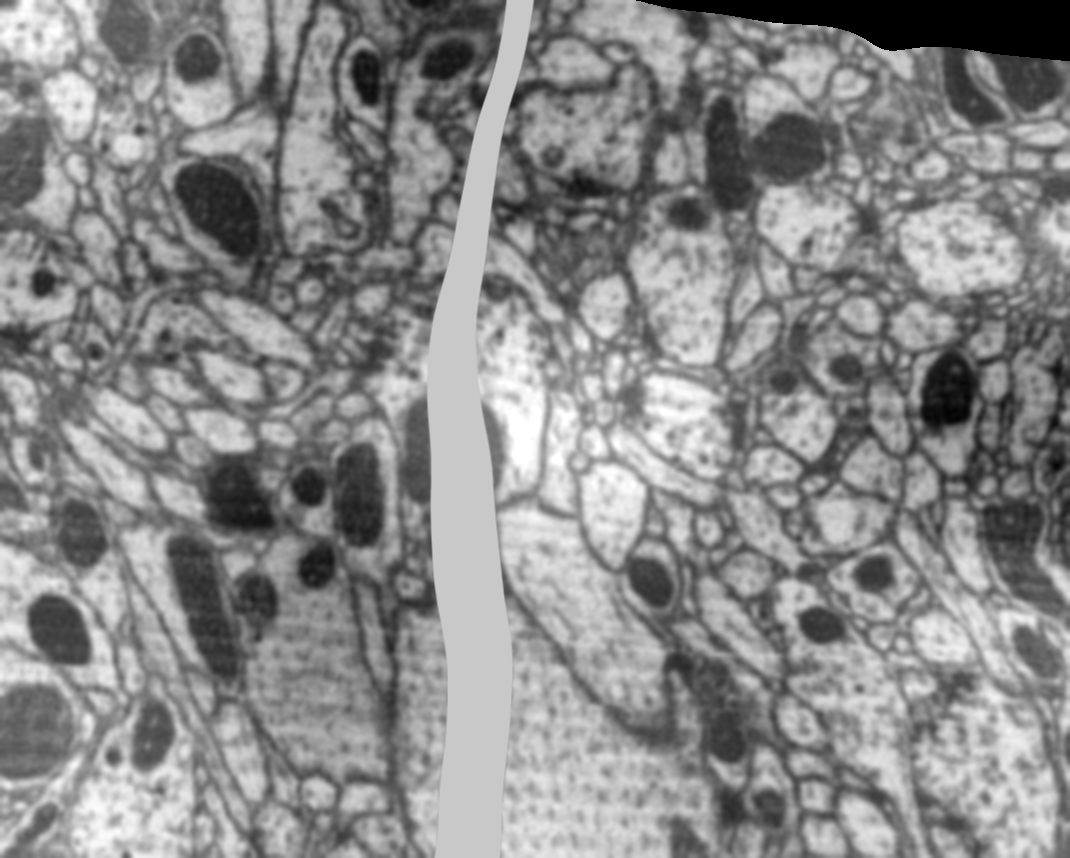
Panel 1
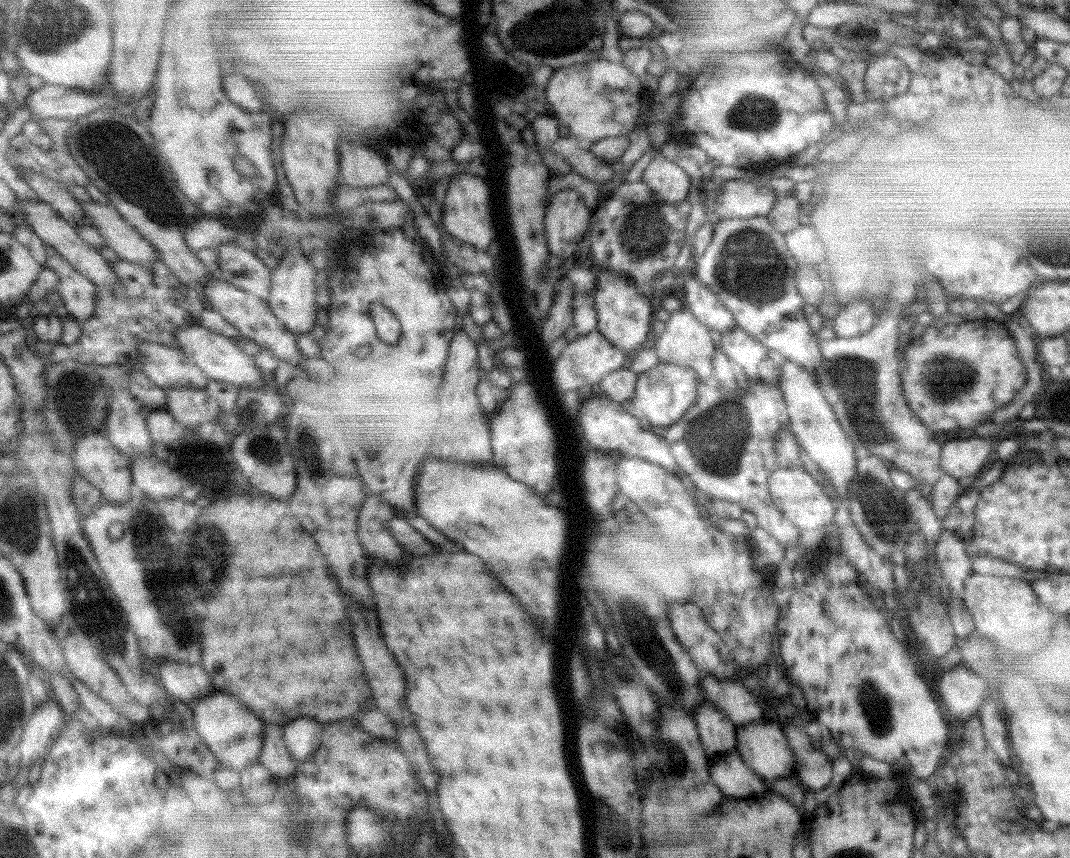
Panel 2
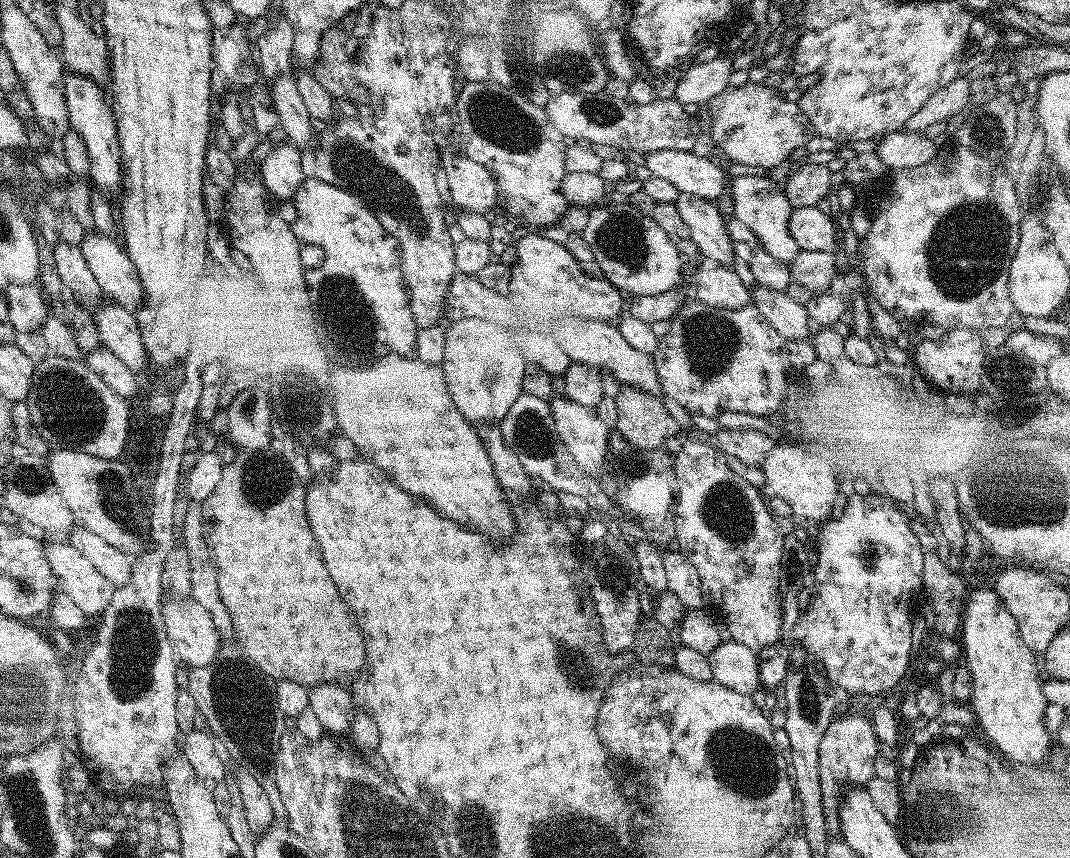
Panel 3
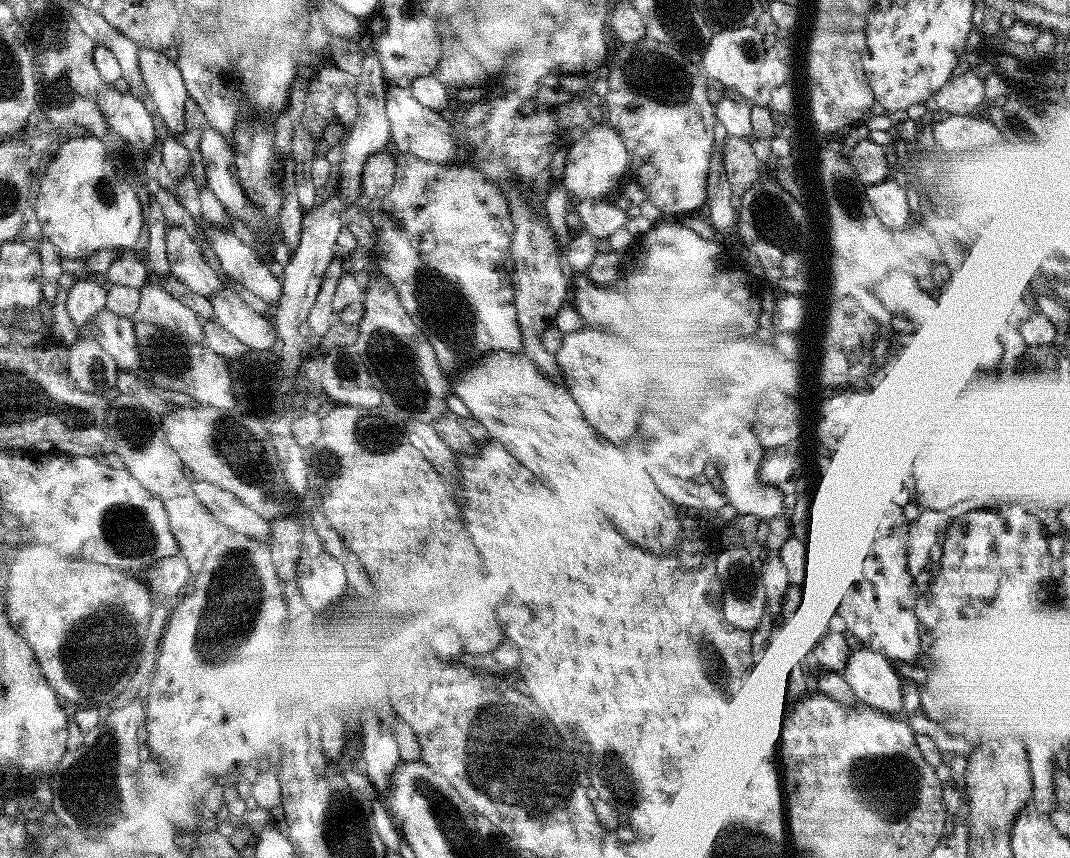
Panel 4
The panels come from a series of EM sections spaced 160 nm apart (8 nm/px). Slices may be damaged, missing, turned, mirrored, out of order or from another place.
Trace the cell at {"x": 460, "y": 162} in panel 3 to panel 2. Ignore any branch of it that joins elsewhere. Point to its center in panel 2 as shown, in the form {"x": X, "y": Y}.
{"x": 471, "y": 211}

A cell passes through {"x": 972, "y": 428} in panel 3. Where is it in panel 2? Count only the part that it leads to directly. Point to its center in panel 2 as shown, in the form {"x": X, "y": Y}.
{"x": 966, "y": 458}

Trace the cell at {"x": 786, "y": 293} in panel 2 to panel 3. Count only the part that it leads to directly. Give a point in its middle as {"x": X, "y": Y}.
{"x": 759, "y": 203}

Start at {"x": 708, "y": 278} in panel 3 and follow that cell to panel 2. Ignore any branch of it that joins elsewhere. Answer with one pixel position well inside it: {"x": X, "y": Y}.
{"x": 686, "y": 342}

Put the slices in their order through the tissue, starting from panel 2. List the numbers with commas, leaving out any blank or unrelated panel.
2, 1, 4, 3

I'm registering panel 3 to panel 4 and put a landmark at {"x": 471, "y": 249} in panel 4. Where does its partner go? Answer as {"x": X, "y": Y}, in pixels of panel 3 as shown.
{"x": 379, "y": 268}

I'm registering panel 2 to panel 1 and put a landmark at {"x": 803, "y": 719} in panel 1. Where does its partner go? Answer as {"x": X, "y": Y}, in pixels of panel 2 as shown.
{"x": 681, "y": 624}

